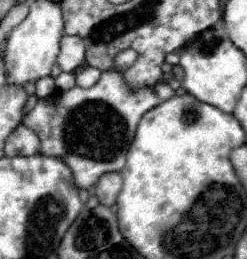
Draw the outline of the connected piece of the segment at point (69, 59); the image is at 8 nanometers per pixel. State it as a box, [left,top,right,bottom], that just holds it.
[58,35,84,71]

